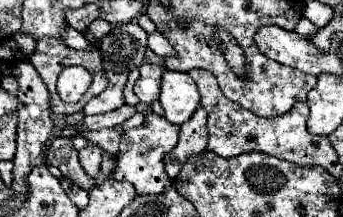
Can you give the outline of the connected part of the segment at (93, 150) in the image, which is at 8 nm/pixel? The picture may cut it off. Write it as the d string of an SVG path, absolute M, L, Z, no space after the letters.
M92 141L84 149L80 149L80 163L84 165L84 171L90 177L96 177L96 181L100 181L102 155L104 155L104 149L100 149L100 145L96 145Z

